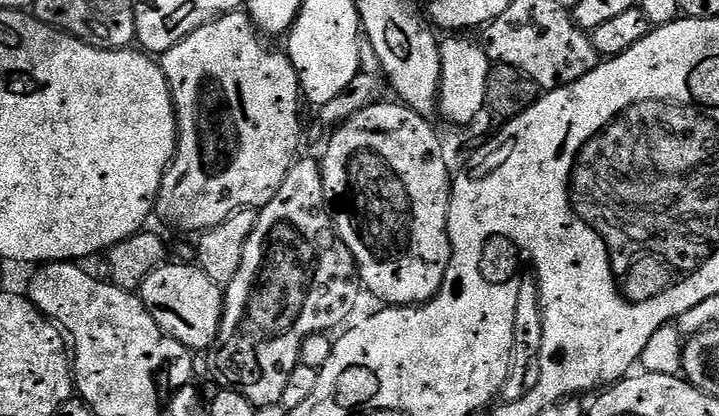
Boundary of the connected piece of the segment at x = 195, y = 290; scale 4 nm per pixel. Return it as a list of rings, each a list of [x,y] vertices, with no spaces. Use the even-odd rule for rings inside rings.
[[[165,262],[140,283],[138,295],[146,310],[170,338],[182,342],[190,350],[211,349],[220,333],[224,317],[225,289],[196,262]]]

